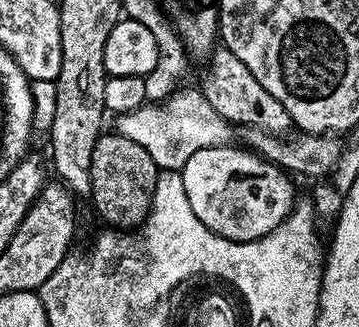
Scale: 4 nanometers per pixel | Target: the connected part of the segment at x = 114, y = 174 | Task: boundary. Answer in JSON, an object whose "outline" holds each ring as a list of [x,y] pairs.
{"outline":[[[116,131],[104,132],[93,147],[93,163],[91,164],[91,196],[90,204],[95,204],[95,209],[107,220],[108,226],[119,231],[131,231],[144,224],[153,203],[153,193],[157,187],[160,167],[153,161],[149,151],[135,143],[133,139],[126,138]]]}

